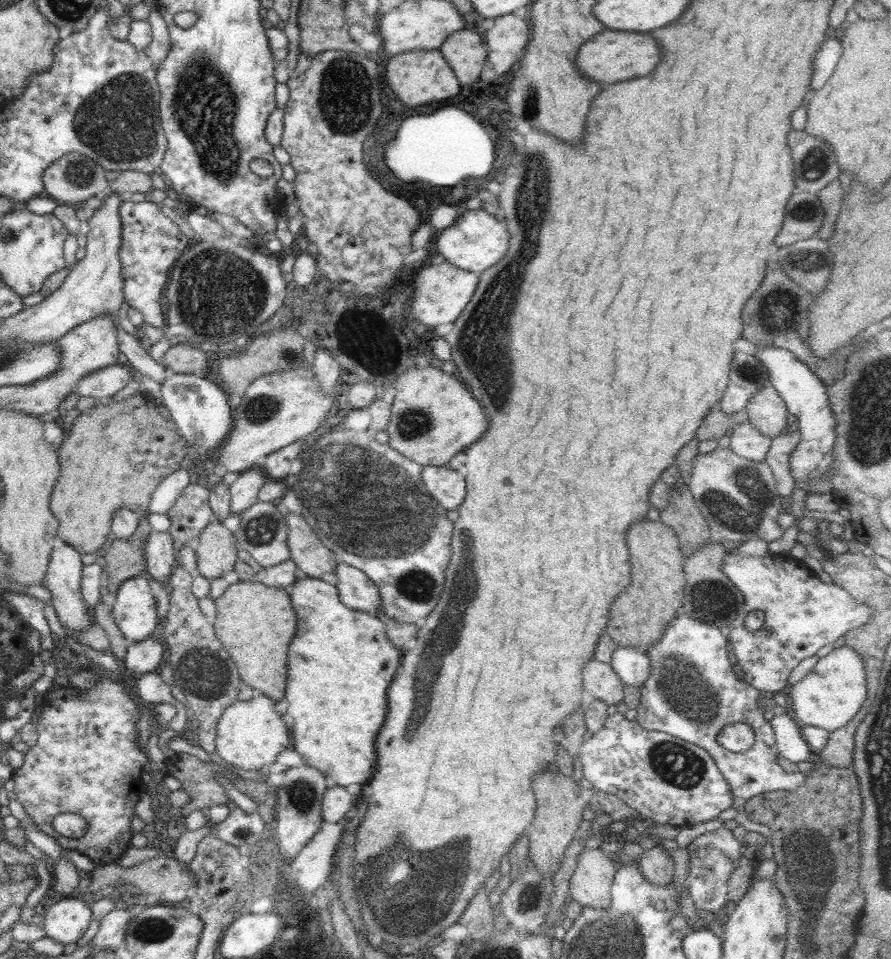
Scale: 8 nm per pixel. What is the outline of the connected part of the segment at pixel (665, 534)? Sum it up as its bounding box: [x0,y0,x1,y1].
[608,518,686,651]

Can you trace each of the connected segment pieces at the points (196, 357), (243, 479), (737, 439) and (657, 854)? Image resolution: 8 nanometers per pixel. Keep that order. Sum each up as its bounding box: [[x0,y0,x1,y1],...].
[[164,342,210,374],[229,465,267,515],[729,422,771,462],[637,846,674,886]]

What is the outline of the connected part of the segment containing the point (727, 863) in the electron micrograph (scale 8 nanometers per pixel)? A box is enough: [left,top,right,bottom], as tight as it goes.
[686,848,738,913]

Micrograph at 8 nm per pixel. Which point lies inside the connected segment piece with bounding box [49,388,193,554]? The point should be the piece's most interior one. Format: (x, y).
(116, 454)

